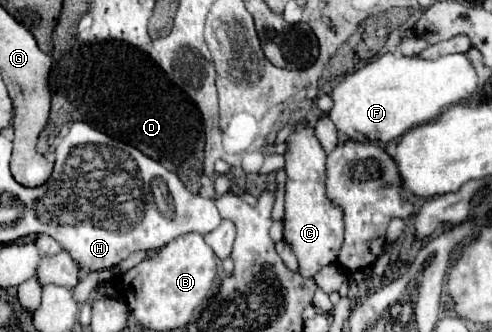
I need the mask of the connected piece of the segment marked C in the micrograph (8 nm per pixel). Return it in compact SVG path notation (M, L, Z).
M305 121L299 123L297 131L291 133L287 137L287 153L285 153L285 171L287 171L287 189L285 189L285 217L283 217L283 239L291 245L297 261L299 261L299 271L303 277L313 277L321 267L329 265L331 261L337 259L339 249L343 245L343 231L345 231L345 223L343 223L343 209L339 205L335 205L329 197L327 197L327 187L325 187L325 179L327 179L327 155L321 149L313 127L309 127Z

